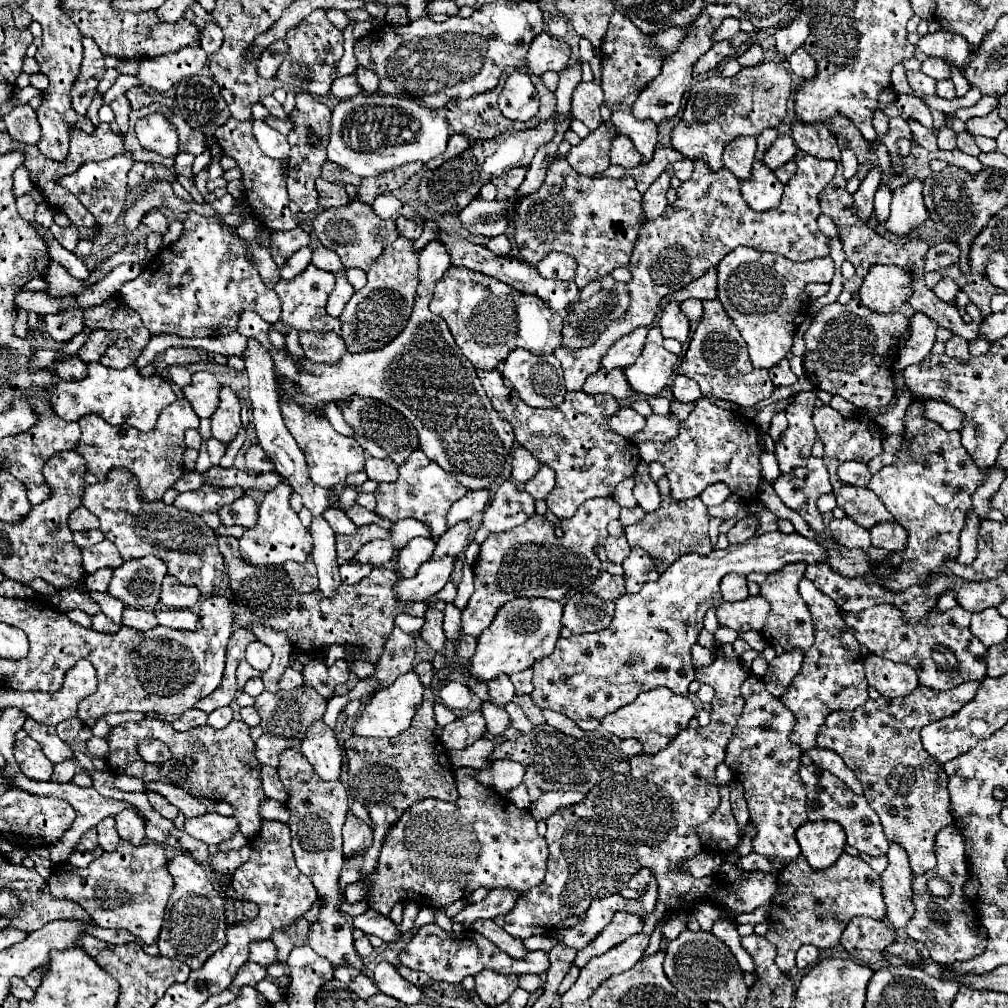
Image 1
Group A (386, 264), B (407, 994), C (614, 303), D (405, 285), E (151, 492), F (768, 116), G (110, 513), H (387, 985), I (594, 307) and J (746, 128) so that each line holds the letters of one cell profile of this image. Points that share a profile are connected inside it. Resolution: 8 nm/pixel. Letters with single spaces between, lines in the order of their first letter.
A D
B H
C I
E
F J
G

